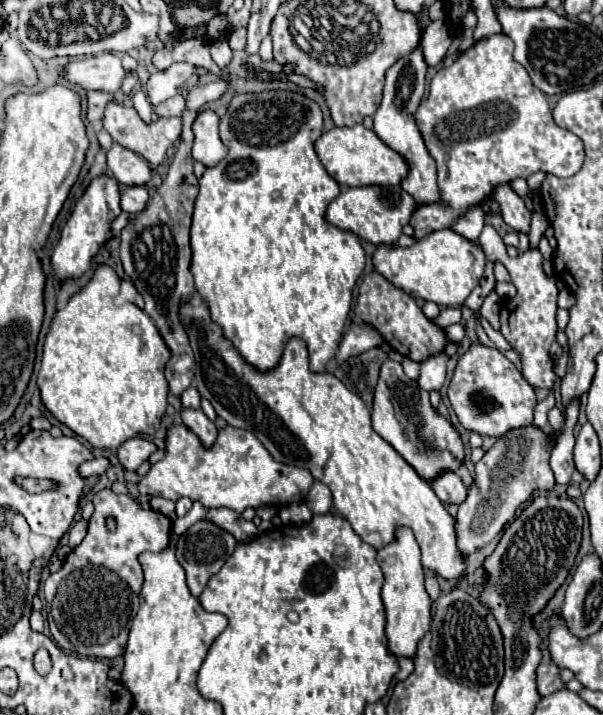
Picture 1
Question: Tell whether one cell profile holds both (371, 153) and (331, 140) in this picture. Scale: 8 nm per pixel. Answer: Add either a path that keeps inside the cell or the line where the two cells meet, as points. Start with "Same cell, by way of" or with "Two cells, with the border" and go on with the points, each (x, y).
Same cell, by way of (351, 156)

